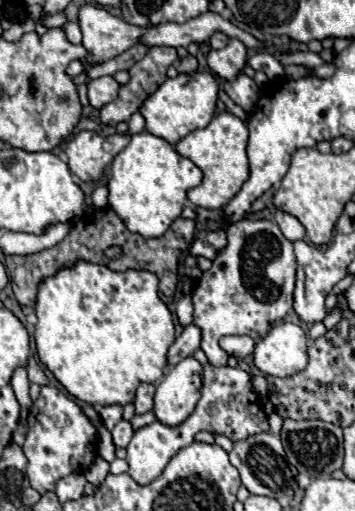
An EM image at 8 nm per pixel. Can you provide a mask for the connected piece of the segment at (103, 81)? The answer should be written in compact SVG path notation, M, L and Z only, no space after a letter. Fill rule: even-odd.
M100 77L88 81L88 99L90 105L100 109L118 97L118 83L114 77Z

